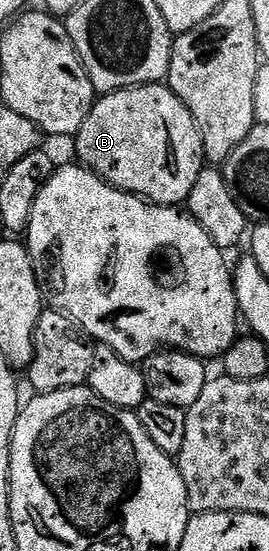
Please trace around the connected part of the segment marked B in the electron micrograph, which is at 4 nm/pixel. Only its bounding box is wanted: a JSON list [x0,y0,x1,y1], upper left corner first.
[74,83,206,207]

